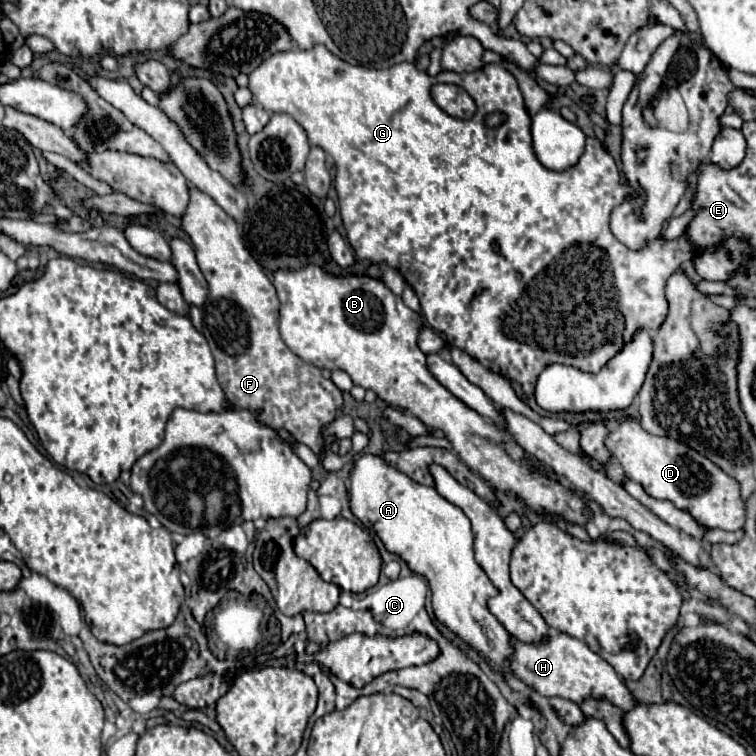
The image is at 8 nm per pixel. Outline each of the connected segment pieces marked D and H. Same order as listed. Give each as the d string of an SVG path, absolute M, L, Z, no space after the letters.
M624 421L608 431L606 449L620 461L628 479L640 483L644 491L656 499L668 499L678 509L692 513L692 517L708 529L738 531L746 521L746 505L740 497L738 481L726 475L718 465L698 455L678 439L650 435L638 421Z
M564 633L550 635L546 643L526 645L518 639L512 639L514 655L510 659L510 667L516 679L524 681L528 687L538 691L544 697L562 697L574 703L582 703L582 699L606 699L620 707L624 713L636 707L636 701L622 679L618 679L616 671L606 663L598 653L594 653L586 643L574 639Z

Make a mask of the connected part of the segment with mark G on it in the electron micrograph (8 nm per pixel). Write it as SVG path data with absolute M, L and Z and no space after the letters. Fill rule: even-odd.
M314 45L312 49L290 49L282 51L278 55L272 55L266 59L266 63L260 63L258 69L254 69L248 75L248 89L252 91L252 99L258 101L268 113L288 113L292 115L306 131L310 145L322 147L326 153L334 157L336 167L336 191L340 201L340 213L344 221L344 229L348 235L348 241L354 249L354 253L360 259L370 259L374 263L386 261L396 271L402 271L406 283L416 291L424 317L428 325L440 333L446 335L448 345L458 347L472 355L478 363L488 367L494 373L500 373L508 377L510 381L516 381L522 385L524 393L534 393L534 381L538 373L550 365L550 363L564 363L574 365L582 371L598 373L626 343L632 339L632 335L640 327L658 329L668 313L668 301L664 297L666 279L684 263L694 259L694 245L688 241L686 235L680 235L678 239L664 241L656 239L654 243L644 245L640 251L630 251L626 245L622 245L610 231L610 213L616 205L620 205L628 195L632 195L632 189L626 183L620 183L618 167L612 159L612 155L600 145L596 137L590 137L586 141L584 155L576 163L576 167L568 171L550 171L540 165L540 161L534 155L532 149L532 135L530 135L530 115L524 107L522 93L518 89L518 83L514 75L500 67L498 63L488 63L482 69L474 73L452 73L452 71L440 71L436 77L430 77L422 71L418 71L412 63L398 63L388 69L368 69L350 65L342 59L338 59L334 53L330 53L324 45ZM436 83L456 83L462 87L476 103L476 113L472 119L456 119L450 117L446 111L442 111L434 99L430 97L430 89ZM492 111L502 111L508 115L506 123L490 129L484 125L484 117Z

